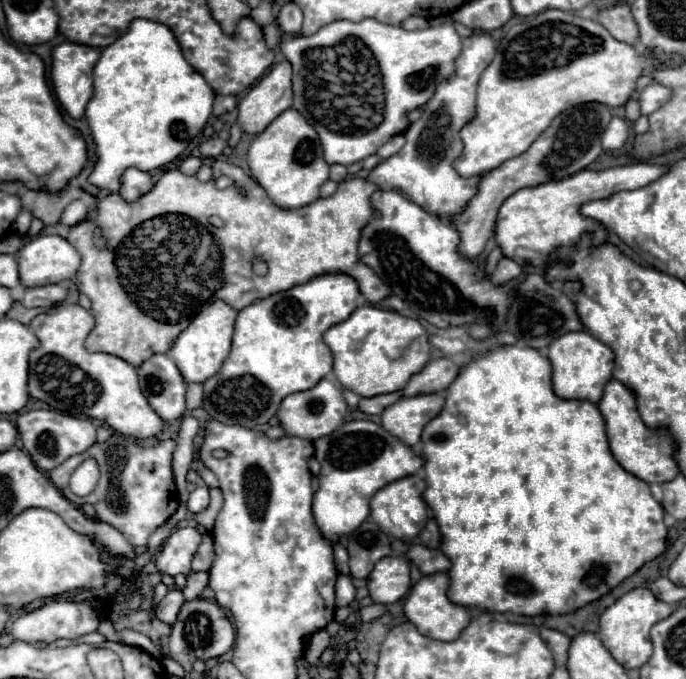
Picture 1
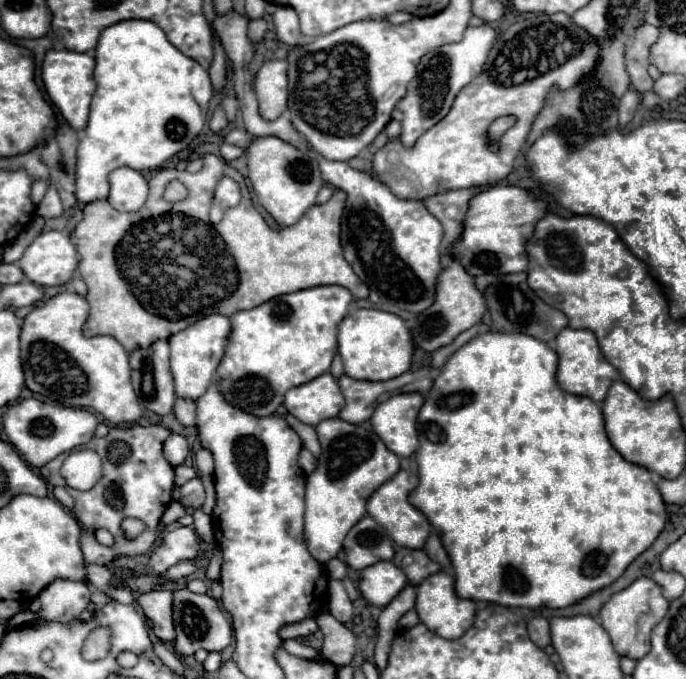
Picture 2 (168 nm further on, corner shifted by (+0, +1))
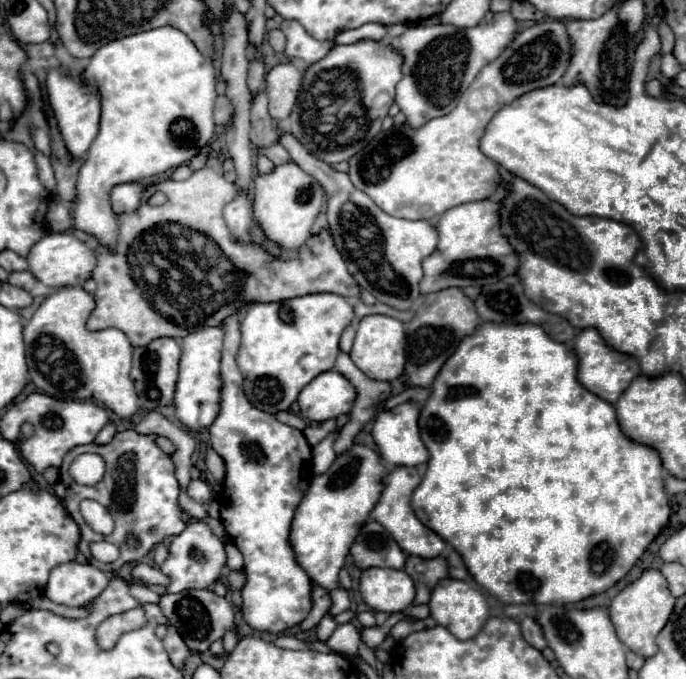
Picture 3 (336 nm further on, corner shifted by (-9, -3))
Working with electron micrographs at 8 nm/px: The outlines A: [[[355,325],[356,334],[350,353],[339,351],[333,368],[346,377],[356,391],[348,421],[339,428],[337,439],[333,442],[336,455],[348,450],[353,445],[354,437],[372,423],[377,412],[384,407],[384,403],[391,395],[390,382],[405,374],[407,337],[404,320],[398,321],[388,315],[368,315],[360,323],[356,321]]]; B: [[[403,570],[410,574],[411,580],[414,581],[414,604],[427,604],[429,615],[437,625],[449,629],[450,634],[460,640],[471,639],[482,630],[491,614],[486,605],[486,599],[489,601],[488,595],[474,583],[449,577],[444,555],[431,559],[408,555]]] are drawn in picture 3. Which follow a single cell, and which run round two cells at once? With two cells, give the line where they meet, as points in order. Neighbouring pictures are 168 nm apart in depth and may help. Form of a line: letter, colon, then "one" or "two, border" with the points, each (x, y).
A: two, border (349, 353), (349, 358), (367, 376), (389, 382)
B: two, border (448, 576), (446, 575), (433, 587), (428, 603)

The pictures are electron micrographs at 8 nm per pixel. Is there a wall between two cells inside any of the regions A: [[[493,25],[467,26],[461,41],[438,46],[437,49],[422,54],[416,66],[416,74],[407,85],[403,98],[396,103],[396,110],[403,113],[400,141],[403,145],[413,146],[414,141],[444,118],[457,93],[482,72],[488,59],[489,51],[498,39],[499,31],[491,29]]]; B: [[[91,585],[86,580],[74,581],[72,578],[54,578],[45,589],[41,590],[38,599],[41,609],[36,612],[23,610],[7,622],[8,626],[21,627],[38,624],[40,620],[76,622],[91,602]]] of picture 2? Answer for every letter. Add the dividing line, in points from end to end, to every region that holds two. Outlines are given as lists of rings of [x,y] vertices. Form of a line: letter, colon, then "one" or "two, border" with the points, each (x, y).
A: one
B: one

